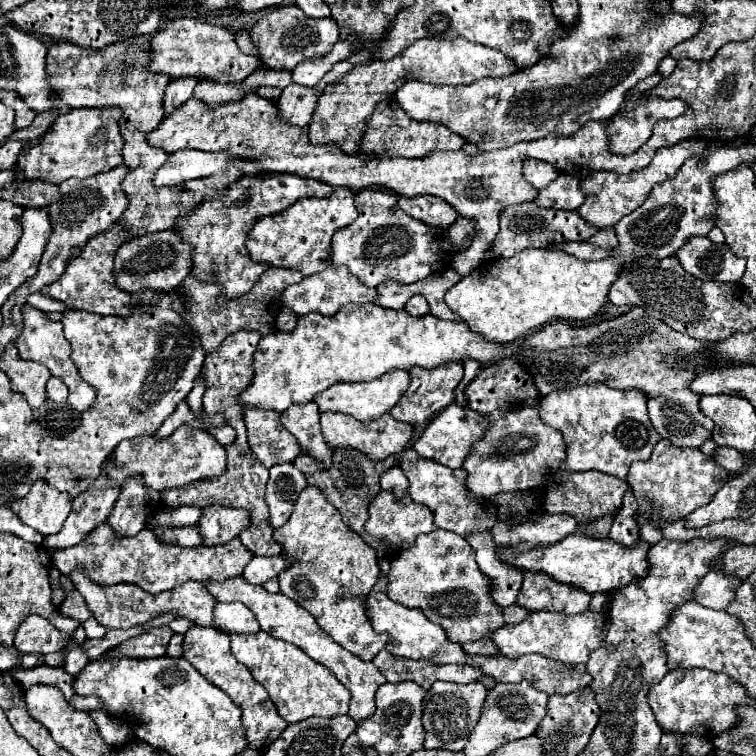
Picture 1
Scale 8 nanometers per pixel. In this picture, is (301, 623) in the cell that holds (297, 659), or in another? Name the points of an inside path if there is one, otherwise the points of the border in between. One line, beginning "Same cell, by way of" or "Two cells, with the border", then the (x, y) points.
Two cells, with the border (272, 637), (299, 646), (310, 658), (313, 658), (316, 662), (321, 662), (324, 666)

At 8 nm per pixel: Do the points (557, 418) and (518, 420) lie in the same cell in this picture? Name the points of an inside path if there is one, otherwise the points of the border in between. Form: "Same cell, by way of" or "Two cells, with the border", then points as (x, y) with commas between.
Two cells, with the border (538, 405), (540, 420), (545, 425), (551, 426), (553, 429), (559, 430), (562, 433), (564, 442), (566, 443), (565, 460), (560, 464), (559, 469)

